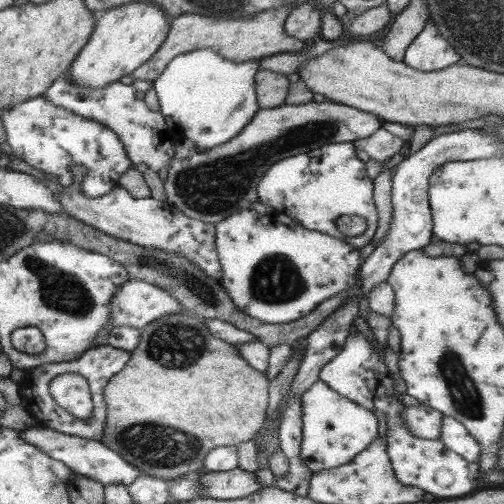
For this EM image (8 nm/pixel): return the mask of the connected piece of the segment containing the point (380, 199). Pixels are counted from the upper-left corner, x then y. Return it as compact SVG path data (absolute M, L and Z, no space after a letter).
M384 169L376 178L373 179L373 199L377 208L378 226L370 248L360 249L360 258L366 261L366 258L372 253L372 248L382 243L391 225L393 206L391 203L391 190L393 185L391 169Z

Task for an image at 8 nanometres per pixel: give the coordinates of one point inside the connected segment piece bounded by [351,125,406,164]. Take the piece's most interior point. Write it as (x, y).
(382, 145)

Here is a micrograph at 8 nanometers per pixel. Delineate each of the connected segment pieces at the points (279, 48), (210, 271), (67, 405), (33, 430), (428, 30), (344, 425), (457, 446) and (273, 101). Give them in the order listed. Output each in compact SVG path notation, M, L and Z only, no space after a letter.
M284 6L272 12L260 12L252 18L224 18L214 20L206 16L196 14L184 14L169 18L169 31L166 40L160 48L147 60L132 72L135 80L143 80L152 83L161 75L167 64L175 57L185 52L192 52L198 48L209 48L220 56L234 62L246 62L247 60L259 60L262 57L276 55L277 53L299 53L306 46L304 41L286 35L283 24L286 17L292 12L292 6Z
M73 181L62 193L55 194L68 216L126 242L142 245L148 249L160 249L166 253L180 253L192 264L200 267L216 283L222 281L222 268L218 262L215 245L215 224L205 223L186 216L175 206L153 197L134 198L125 188L117 186L104 196L90 198L81 192Z
M69 374L59 375L50 382L50 391L54 400L71 415L80 420L88 420L91 417L93 400L91 399L91 392L86 381L72 378Z
M32 426L23 429L21 437L28 443L33 444L45 452L50 458L59 460L71 468L73 472L88 476L105 484L120 483L128 486L132 484L136 478L144 475L143 472L126 462L117 452L110 450L104 446L103 442L90 440L86 437L72 436L63 432L58 432L58 429L42 427L37 428Z
M429 18L422 32L406 49L403 61L416 70L432 72L456 63L461 64L461 56L457 49L442 37Z
M318 380L301 394L302 442L300 458L312 473L348 464L377 437L376 415L371 410L348 400Z
M443 416L439 439L446 445L446 448L457 452L469 463L479 461L481 455L480 443L459 420L450 416Z
M259 68L255 74L255 91L259 108L274 108L285 104L292 76Z

